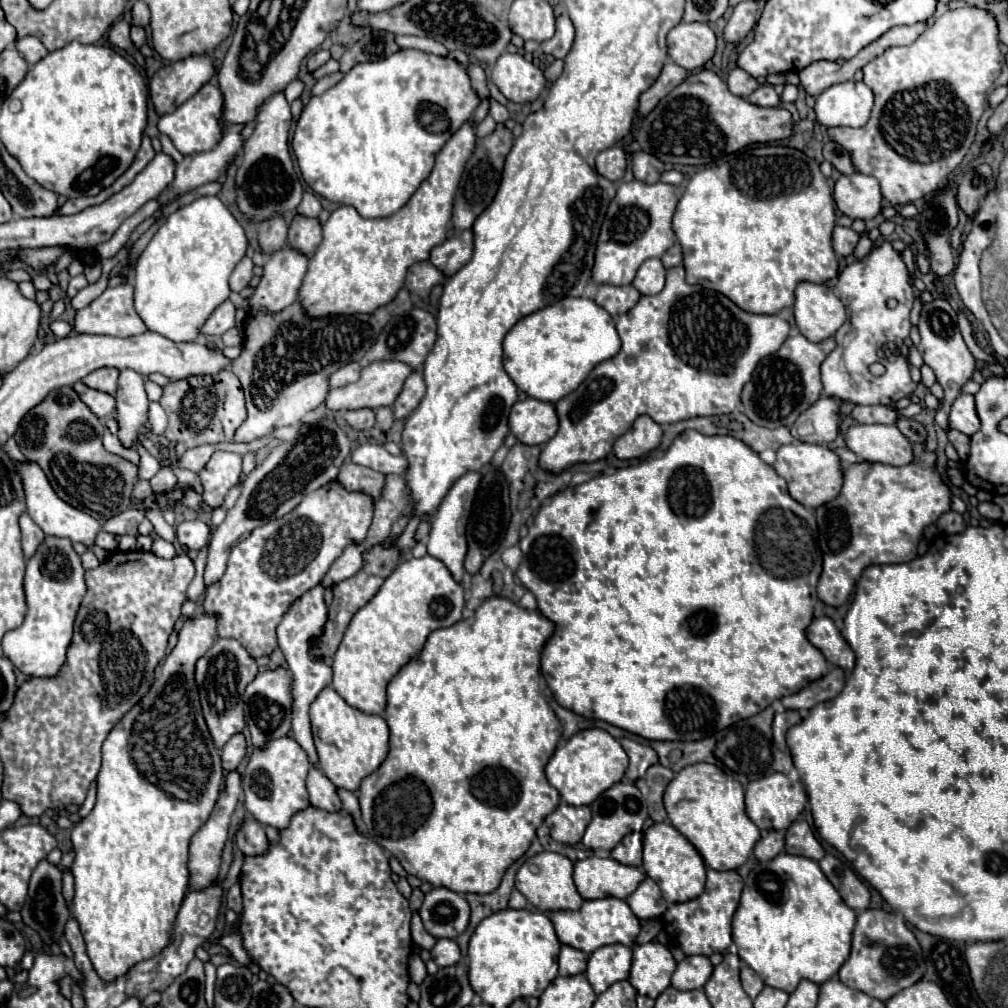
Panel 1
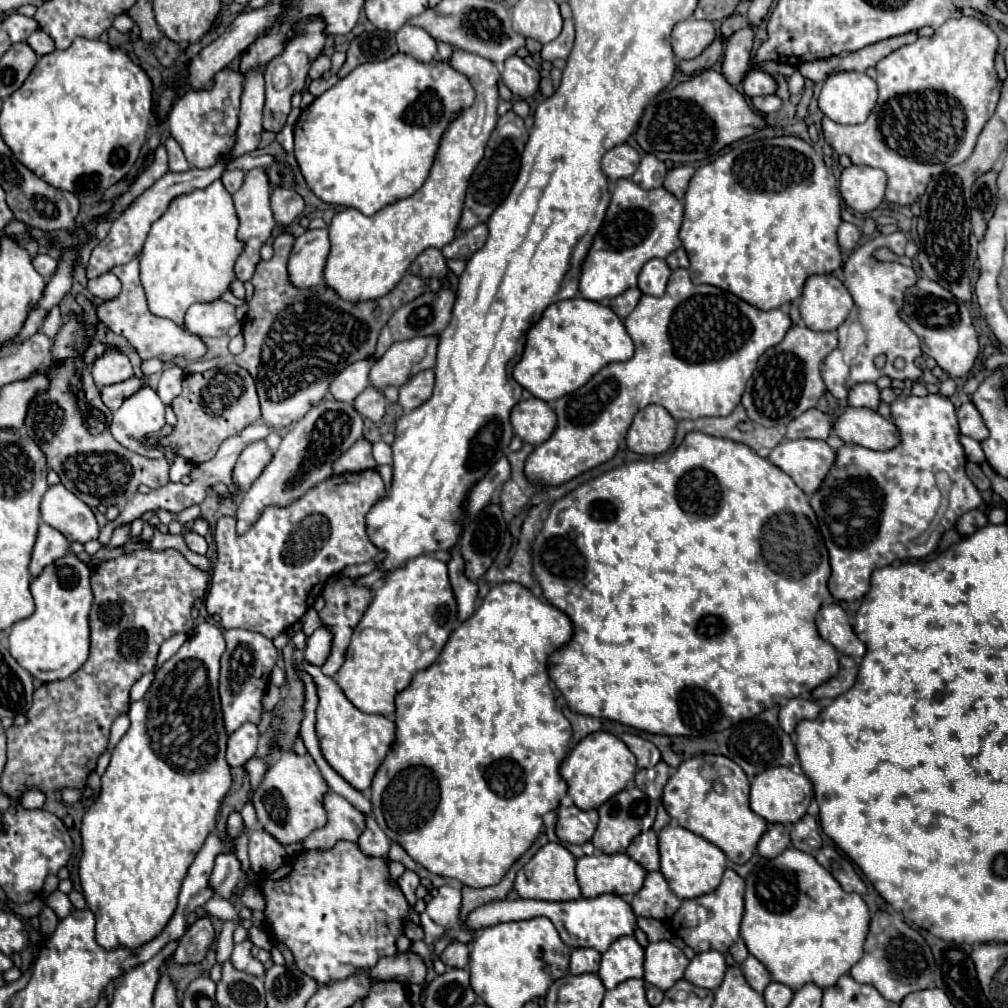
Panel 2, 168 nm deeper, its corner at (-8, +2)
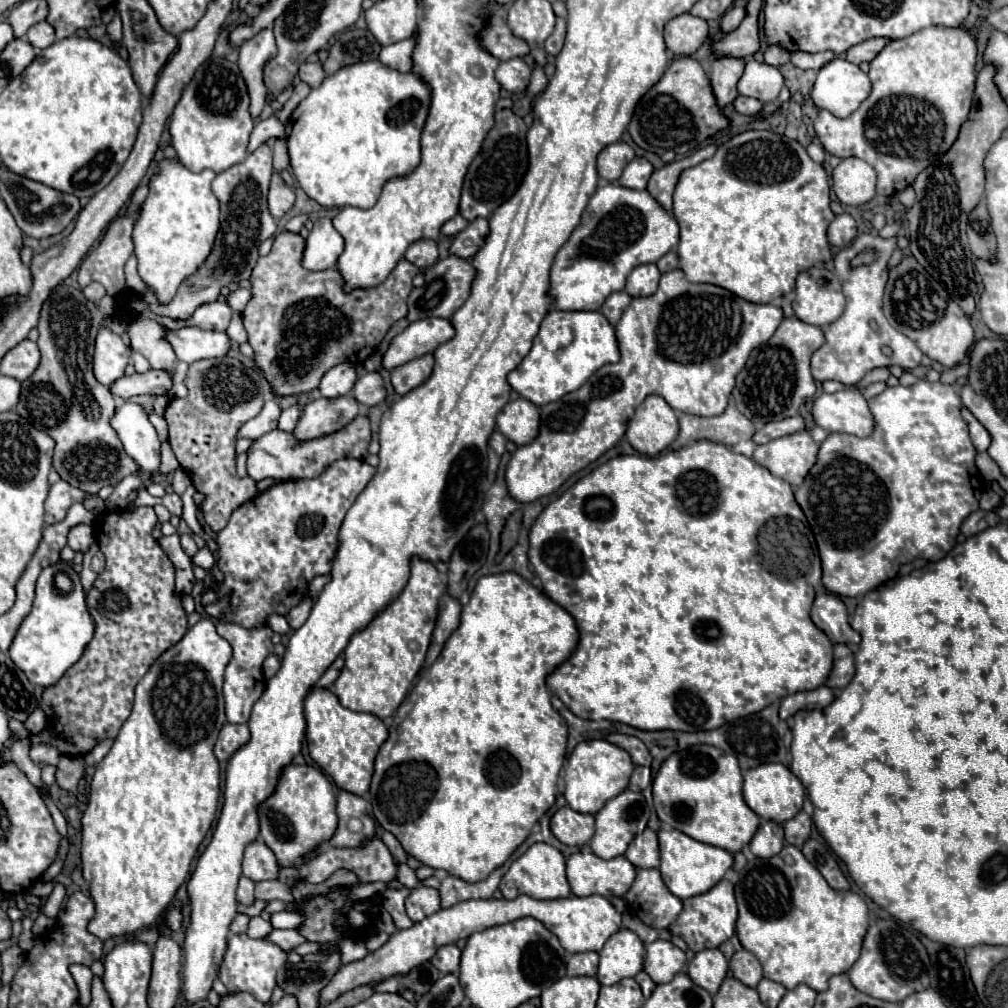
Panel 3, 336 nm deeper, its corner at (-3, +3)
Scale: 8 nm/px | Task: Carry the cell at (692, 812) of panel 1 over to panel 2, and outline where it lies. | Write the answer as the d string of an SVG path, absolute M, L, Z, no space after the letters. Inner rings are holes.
M702 754L690 760L684 760L680 764L680 768L670 776L668 784L664 786L664 808L670 814L670 818L674 818L682 828L688 828L690 832L706 838L708 842L714 842L730 862L734 864L746 864L758 846L758 838L762 838L762 834L766 832L766 820L758 818L752 810L750 810L750 782L746 778L746 774L742 772L742 768L732 762L726 756L714 756L714 754Z

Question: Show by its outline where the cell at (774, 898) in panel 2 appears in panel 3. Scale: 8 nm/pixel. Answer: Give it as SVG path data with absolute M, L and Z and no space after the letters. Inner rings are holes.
M785 845L779 855L765 861L751 859L739 871L735 897L739 907L737 937L741 945L761 961L765 977L785 985L785 989L809 985L817 993L825 991L829 977L847 973L857 961L869 925L869 909L865 901L853 891L831 889L821 873L803 857L797 847Z

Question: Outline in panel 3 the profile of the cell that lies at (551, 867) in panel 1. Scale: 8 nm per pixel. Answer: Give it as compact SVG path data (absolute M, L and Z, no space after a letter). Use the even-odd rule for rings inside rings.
M535 843L517 861L513 861L509 871L503 875L499 889L505 899L515 899L517 895L529 895L533 899L569 897L571 889L565 877L565 857L547 843Z

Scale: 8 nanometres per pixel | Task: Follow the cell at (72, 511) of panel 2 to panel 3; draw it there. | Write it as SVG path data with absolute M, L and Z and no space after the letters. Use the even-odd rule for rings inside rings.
M77 525L69 531L69 547L75 551L75 553L87 553L89 551L89 545L95 543L95 535L93 535L93 527L89 525Z

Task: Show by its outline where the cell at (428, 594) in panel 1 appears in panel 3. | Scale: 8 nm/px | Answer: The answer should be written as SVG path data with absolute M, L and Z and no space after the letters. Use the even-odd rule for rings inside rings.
M413 557L411 577L409 577L407 587L363 631L355 633L345 649L345 667L339 673L339 679L335 681L335 695L343 707L347 707L351 711L371 713L379 719L395 715L397 707L405 699L409 687L415 681L417 671L421 669L421 665L425 661L425 653L431 645L431 635L433 635L433 627L435 627L435 619L437 619L437 603L439 603L439 597L443 595L443 591L445 591L445 583L441 581L435 565L429 561L423 561L419 557Z

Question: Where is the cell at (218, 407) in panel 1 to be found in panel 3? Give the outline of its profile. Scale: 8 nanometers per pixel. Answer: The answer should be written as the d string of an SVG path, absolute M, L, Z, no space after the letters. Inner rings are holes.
M219 357L195 361L187 375L187 397L173 399L165 411L169 425L169 443L179 465L189 475L193 487L205 497L199 505L203 521L211 531L221 531L233 509L253 499L257 493L257 481L249 475L237 477L237 429L253 415L257 415L265 403L261 387L261 373L245 367L239 359Z

